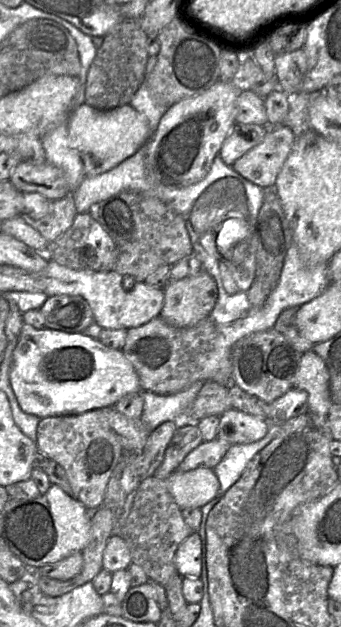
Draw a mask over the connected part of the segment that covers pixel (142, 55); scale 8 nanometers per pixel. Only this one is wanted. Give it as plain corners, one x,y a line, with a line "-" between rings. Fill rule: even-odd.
124,18
103,37
91,63
85,84
85,104
108,111
130,103
144,81
148,62
149,37
142,30
140,18

